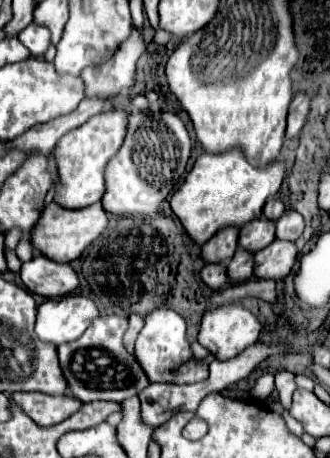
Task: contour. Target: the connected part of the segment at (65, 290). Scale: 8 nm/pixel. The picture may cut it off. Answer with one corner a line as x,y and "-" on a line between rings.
34,255
28,263
24,263
20,277
30,293
48,299
72,295
80,285
78,273
70,265
56,263
44,255

